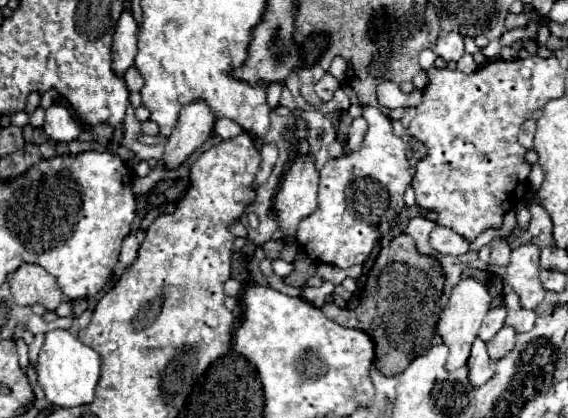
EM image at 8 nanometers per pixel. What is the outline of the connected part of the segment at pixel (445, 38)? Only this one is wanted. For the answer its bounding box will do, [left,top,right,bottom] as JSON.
[434,32,464,62]

